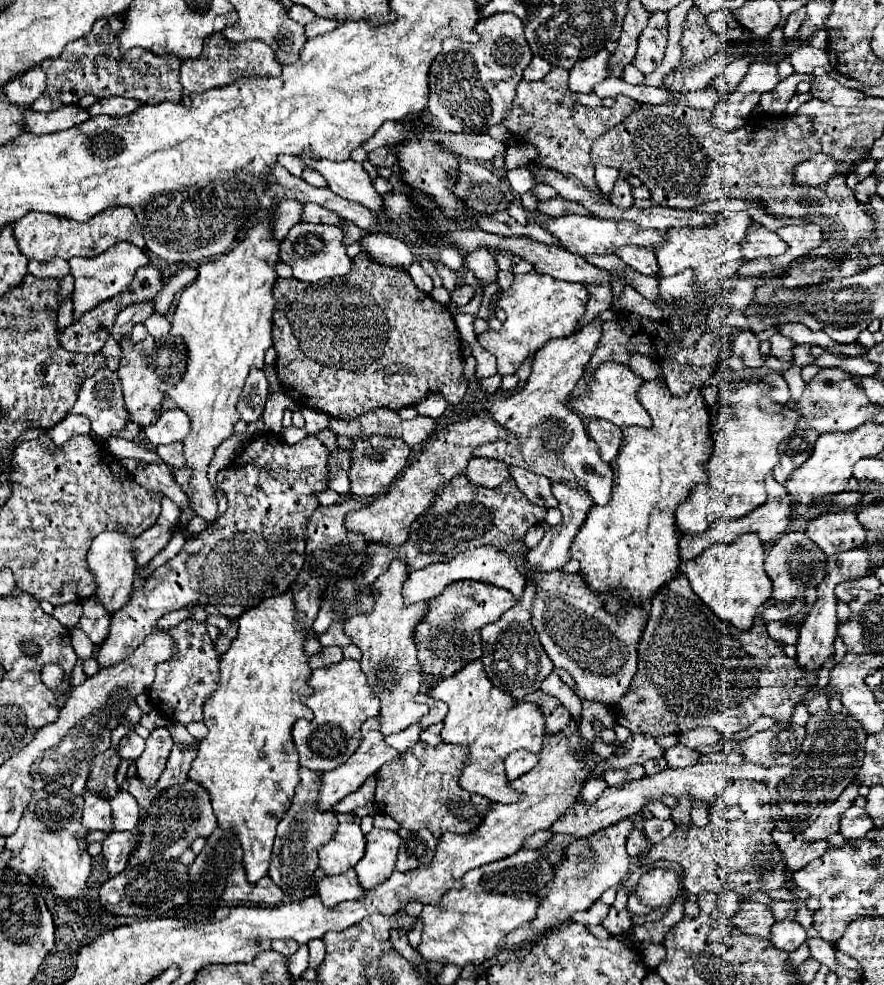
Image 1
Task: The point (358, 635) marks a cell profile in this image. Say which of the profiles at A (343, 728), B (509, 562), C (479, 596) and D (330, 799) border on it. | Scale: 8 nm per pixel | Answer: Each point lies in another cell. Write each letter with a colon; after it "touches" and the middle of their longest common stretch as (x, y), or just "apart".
A: touches (370, 687)
B: touches (403, 596)
C: touches (416, 641)
D: touches (380, 725)

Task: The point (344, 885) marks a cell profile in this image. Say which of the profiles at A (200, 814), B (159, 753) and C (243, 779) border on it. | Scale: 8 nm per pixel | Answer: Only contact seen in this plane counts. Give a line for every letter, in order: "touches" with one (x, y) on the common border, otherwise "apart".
A: apart
B: apart
C: apart

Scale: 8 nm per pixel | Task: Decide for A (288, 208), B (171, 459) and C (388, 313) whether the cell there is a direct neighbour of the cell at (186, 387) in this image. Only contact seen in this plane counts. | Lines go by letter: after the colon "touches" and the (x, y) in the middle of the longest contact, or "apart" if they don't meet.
A: touches (274, 222)
B: touches (183, 452)
C: touches (273, 311)

